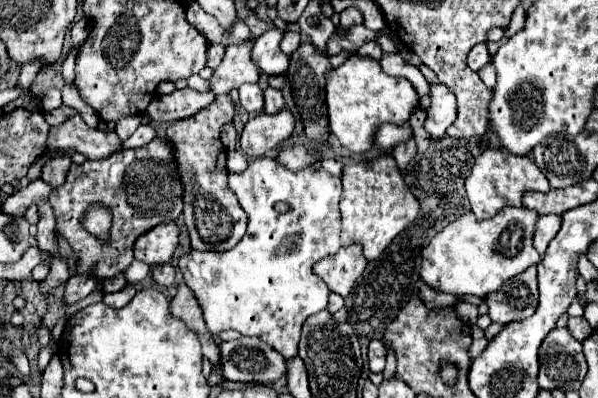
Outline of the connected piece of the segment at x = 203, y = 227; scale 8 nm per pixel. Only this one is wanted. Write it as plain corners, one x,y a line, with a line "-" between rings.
230,95
216,97
208,107
192,117
180,119
166,129
166,139
172,145
178,175
184,187
184,225
188,229
192,249
200,251
228,251
246,233
246,211
240,207
238,197
228,189
226,149
220,141
220,129
234,117

